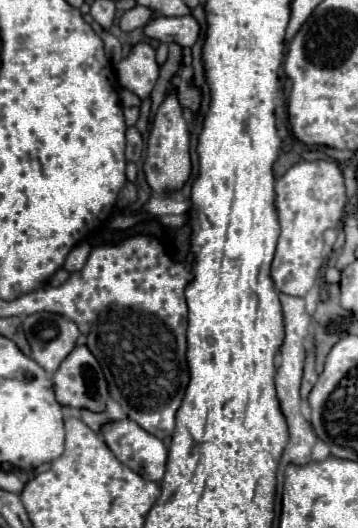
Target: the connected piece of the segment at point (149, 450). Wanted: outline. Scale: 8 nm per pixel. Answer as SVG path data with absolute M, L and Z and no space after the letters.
M132 420L110 422L102 430L104 442L114 456L138 476L160 482L166 470L166 446L154 434L148 434Z

